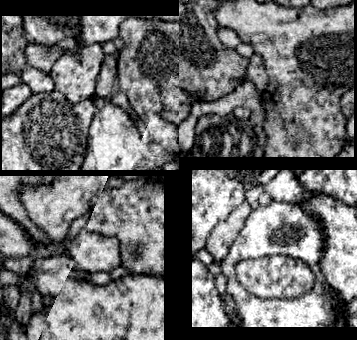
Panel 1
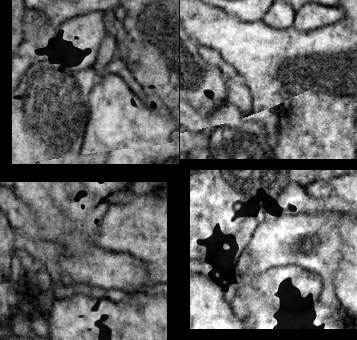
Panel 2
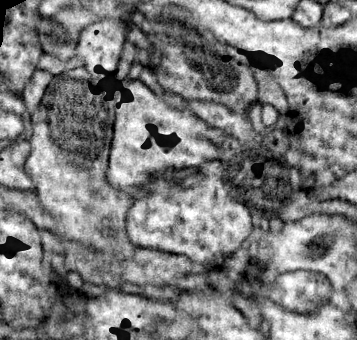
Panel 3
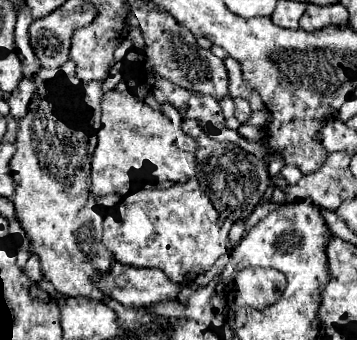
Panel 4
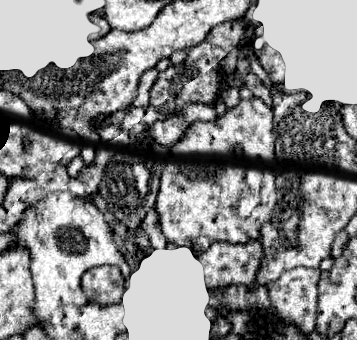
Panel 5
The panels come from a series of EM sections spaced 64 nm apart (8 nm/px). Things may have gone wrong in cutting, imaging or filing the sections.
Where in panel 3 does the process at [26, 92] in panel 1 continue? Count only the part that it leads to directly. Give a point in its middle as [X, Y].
[39, 82]

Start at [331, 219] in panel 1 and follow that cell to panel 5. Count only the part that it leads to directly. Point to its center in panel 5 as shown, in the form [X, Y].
[0, 294]

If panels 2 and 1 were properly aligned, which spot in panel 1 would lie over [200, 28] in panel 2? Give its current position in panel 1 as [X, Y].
[215, 8]

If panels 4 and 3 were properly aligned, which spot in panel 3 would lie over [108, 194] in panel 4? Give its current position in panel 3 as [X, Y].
[129, 184]

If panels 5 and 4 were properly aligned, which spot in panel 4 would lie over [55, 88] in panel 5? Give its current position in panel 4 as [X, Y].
[321, 74]

